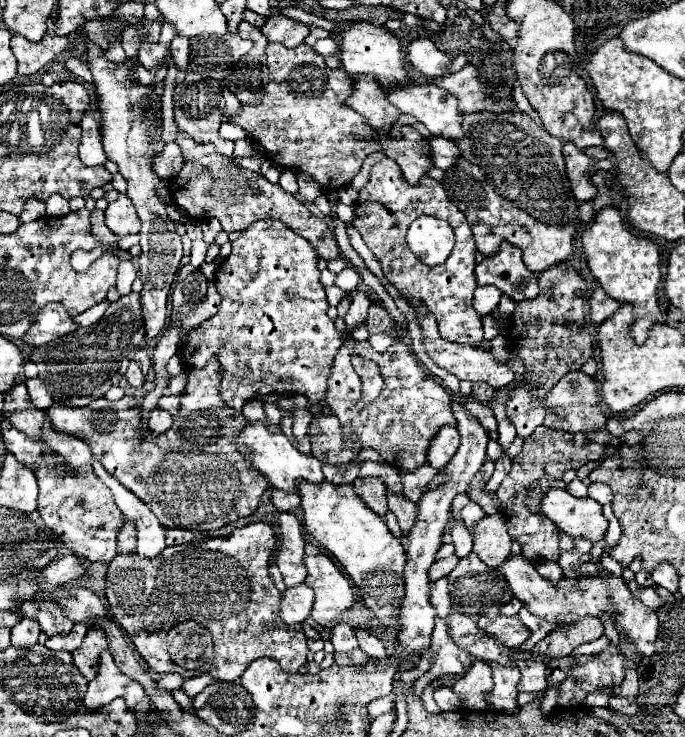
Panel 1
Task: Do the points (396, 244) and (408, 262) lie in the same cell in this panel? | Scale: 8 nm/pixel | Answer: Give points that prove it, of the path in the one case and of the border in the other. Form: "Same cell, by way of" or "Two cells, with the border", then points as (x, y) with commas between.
Same cell, by way of (402, 254)

